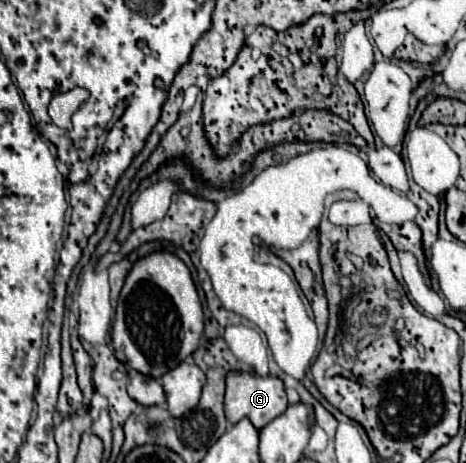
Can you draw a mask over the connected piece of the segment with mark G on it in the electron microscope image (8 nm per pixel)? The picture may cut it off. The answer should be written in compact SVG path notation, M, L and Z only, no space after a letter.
M228 374L226 378L226 400L224 400L224 412L226 412L226 420L230 424L240 422L242 418L248 418L252 422L252 426L256 430L264 428L270 420L278 418L280 414L284 414L284 410L288 408L288 400L286 400L286 390L282 380L266 376L266 378L258 378L254 374Z

